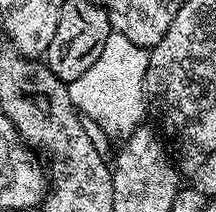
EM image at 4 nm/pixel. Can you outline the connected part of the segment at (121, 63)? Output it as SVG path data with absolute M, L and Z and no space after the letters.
M112 32L99 58L83 73L83 78L68 84L71 102L82 117L93 119L107 135L119 138L129 137L136 128L144 125L147 120L145 75L149 53L150 49L131 42L131 38L121 32Z

